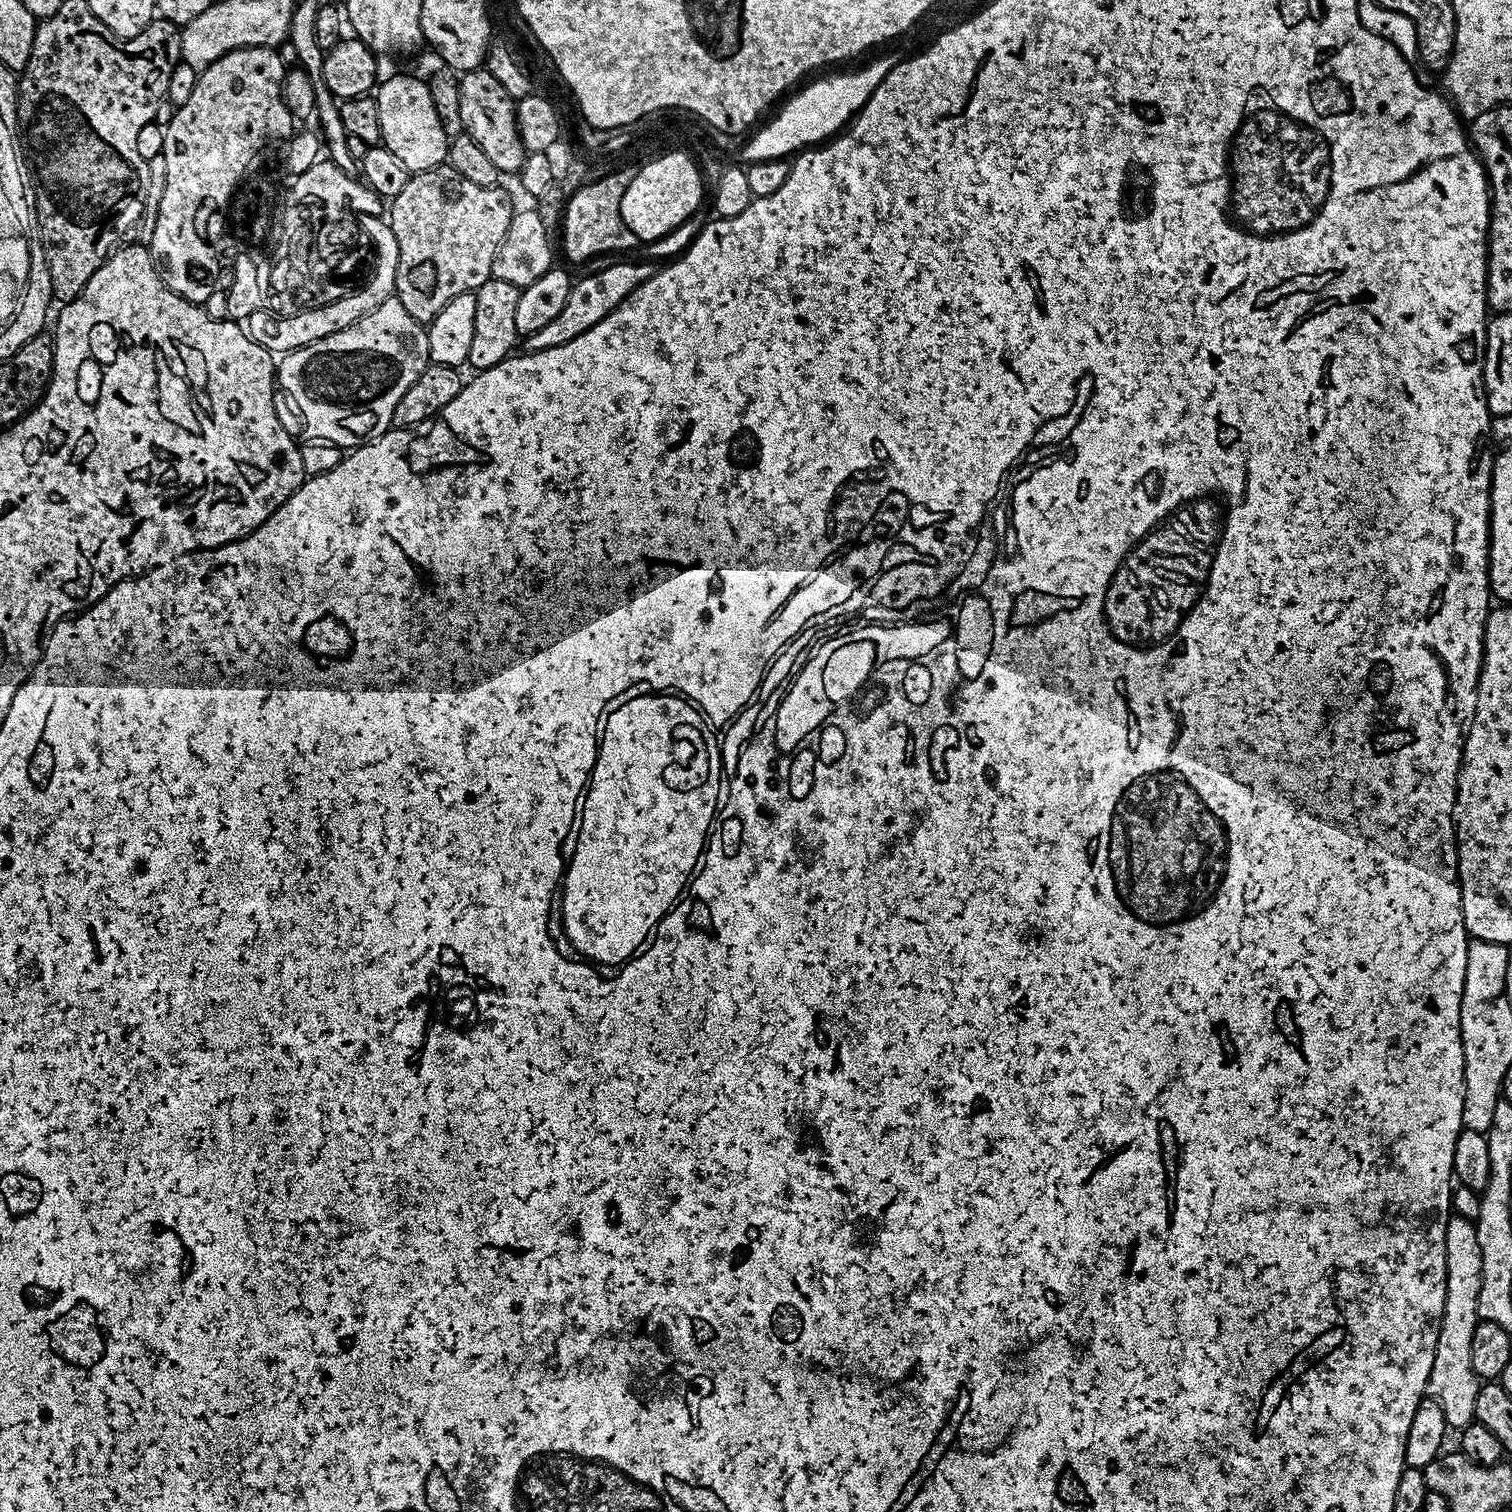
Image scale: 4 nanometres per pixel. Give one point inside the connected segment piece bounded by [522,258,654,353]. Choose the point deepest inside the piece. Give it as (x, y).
(592, 298)

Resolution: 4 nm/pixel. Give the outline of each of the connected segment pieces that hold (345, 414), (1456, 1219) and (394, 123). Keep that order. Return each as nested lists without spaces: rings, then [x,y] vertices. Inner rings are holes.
[[[393,298],[358,318],[354,326],[346,326],[346,330],[338,330],[338,334],[330,334],[330,338],[322,338],[310,346],[302,346],[281,360],[284,361],[278,364],[278,384],[288,391],[289,398],[304,415],[303,435],[351,450],[392,428],[394,406],[398,406],[402,394],[414,386],[414,378],[430,363],[428,334],[425,325],[415,320],[400,300]]]
[[[1459,1214],[1448,1218],[1446,1226],[1446,1306],[1442,1314],[1442,1322],[1438,1330],[1438,1346],[1434,1350],[1434,1366],[1430,1366],[1427,1395],[1438,1402],[1445,1414],[1445,1422],[1449,1429],[1461,1430],[1476,1419],[1474,1406],[1478,1402],[1480,1377],[1474,1374],[1474,1366],[1470,1366],[1470,1346],[1474,1342],[1474,1330],[1480,1323],[1478,1314],[1478,1290],[1482,1290],[1482,1249],[1478,1247],[1476,1225]]]
[[[392,76],[389,80],[381,79],[374,92],[378,106],[378,120],[382,122],[380,135],[383,147],[394,150],[394,155],[410,169],[412,173],[425,172],[431,168],[441,167],[448,159],[450,138],[444,132],[442,122],[438,118],[438,110],[434,108],[434,98],[430,96],[427,83],[416,76]]]

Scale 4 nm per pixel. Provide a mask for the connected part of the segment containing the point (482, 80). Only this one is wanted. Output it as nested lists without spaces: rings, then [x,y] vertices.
[[[486,70],[465,72],[460,76],[460,93],[462,94],[462,120],[464,132],[486,150],[500,168],[501,173],[519,173],[524,165],[526,149],[520,137],[519,122],[517,120],[517,101],[502,88],[502,82],[494,78]]]

